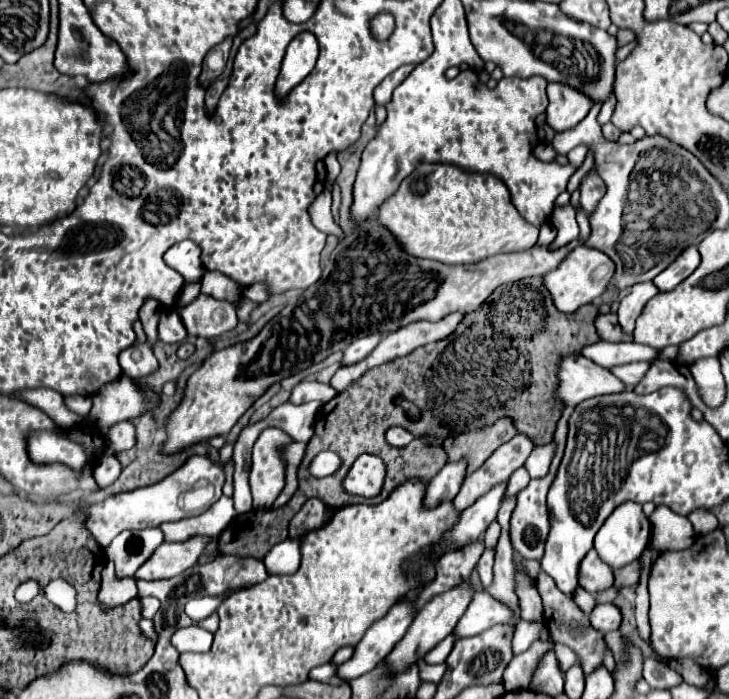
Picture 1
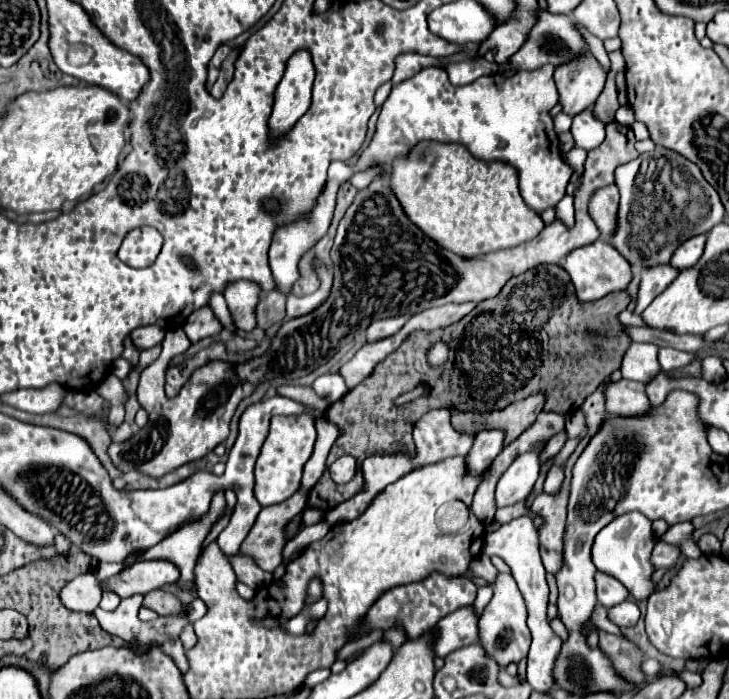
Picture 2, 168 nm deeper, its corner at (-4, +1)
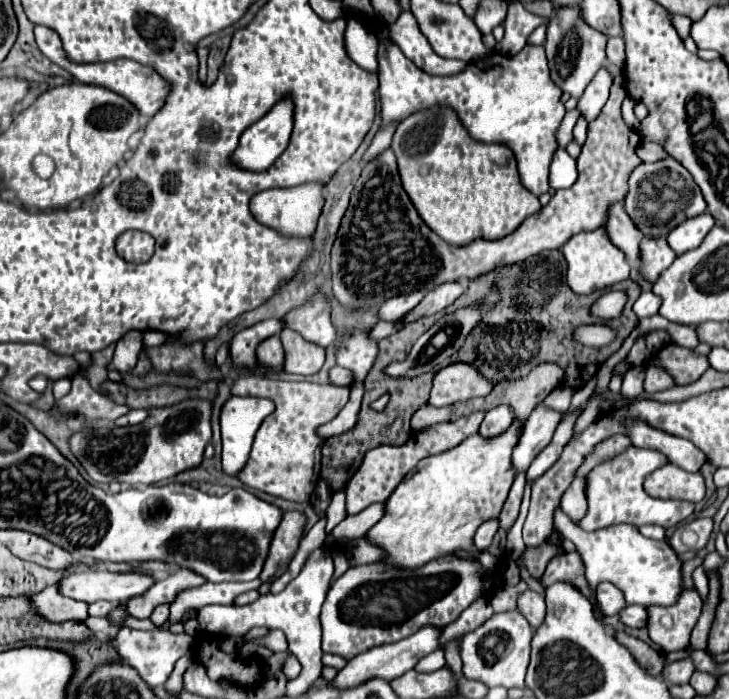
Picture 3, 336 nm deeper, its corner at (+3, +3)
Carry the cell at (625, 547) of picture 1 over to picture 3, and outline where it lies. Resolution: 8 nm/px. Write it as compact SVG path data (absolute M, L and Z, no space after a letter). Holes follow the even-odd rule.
M556 510L554 524L560 534L570 540L580 552L586 564L586 580L590 582L592 590L595 591L600 582L612 582L624 592L628 604L672 606L674 602L678 602L678 594L682 594L684 590L682 562L664 540L648 540L632 524L618 524L596 532L584 532L582 528L574 526L562 510Z

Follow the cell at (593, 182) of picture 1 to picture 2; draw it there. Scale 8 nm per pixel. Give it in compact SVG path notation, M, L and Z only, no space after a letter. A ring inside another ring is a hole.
M615 184L599 188L597 192L593 192L593 196L589 200L589 214L601 232L601 240L605 240L605 242L615 230L617 204L619 204L619 192L617 192Z

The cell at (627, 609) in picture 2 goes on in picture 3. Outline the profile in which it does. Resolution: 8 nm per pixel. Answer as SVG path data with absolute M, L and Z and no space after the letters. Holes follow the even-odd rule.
M626 606L620 612L620 622L630 628L642 628L646 626L646 620L648 620L648 612L644 606Z

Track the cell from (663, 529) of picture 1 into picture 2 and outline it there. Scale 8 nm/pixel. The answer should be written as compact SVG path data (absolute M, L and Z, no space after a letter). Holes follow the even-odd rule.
M679 522L667 528L667 532L661 536L661 540L665 540L667 544L679 544L681 554L687 558L699 558L703 552L699 550L695 538L693 538L693 524L691 522Z

